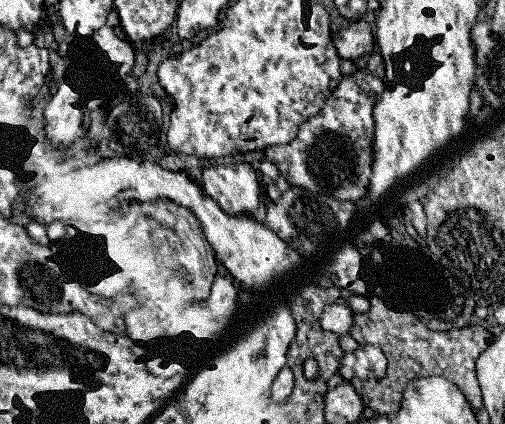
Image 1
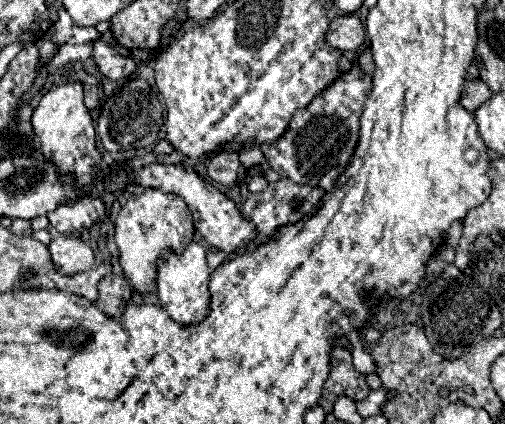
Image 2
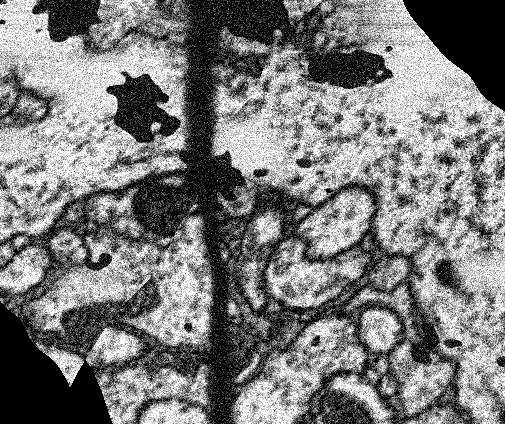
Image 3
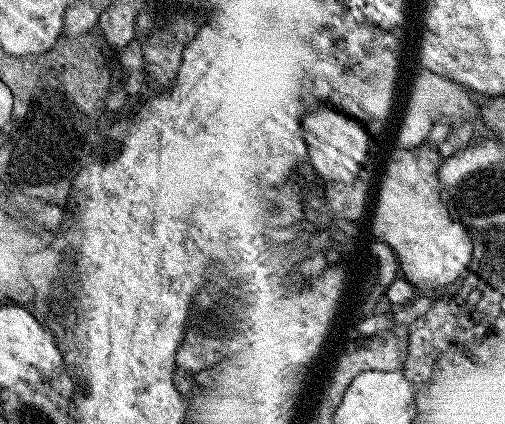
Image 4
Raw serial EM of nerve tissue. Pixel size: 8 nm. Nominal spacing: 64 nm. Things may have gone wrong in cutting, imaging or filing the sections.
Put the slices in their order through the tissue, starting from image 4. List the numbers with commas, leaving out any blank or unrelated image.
4, 3, 2, 1

